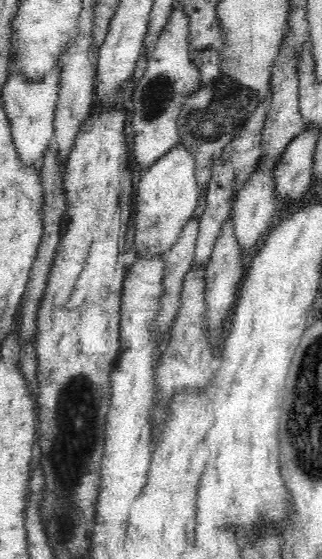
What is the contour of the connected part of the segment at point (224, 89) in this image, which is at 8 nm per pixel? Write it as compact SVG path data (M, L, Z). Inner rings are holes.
M218 48L195 54L192 61L197 65L198 81L196 84L198 85L196 86L196 91L187 96L186 102L177 118L177 124L180 128L178 131L179 141L185 144L185 150L189 150L190 154L193 154L195 177L197 177L197 187L199 187L200 194L200 190L207 188L208 182L211 180L214 160L219 159L227 144L237 138L253 111L261 103L257 99L255 90L251 90L231 80L231 78L222 78L221 72L218 70Z

